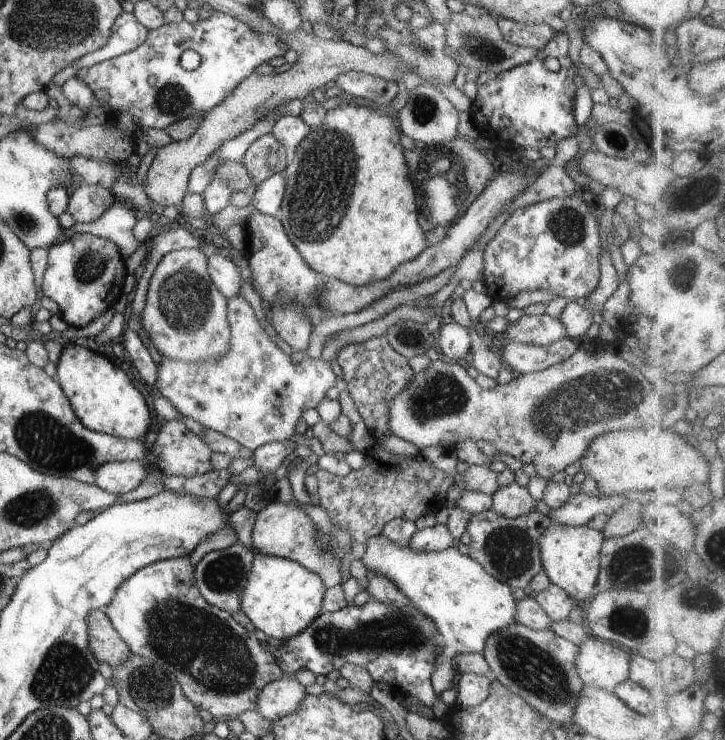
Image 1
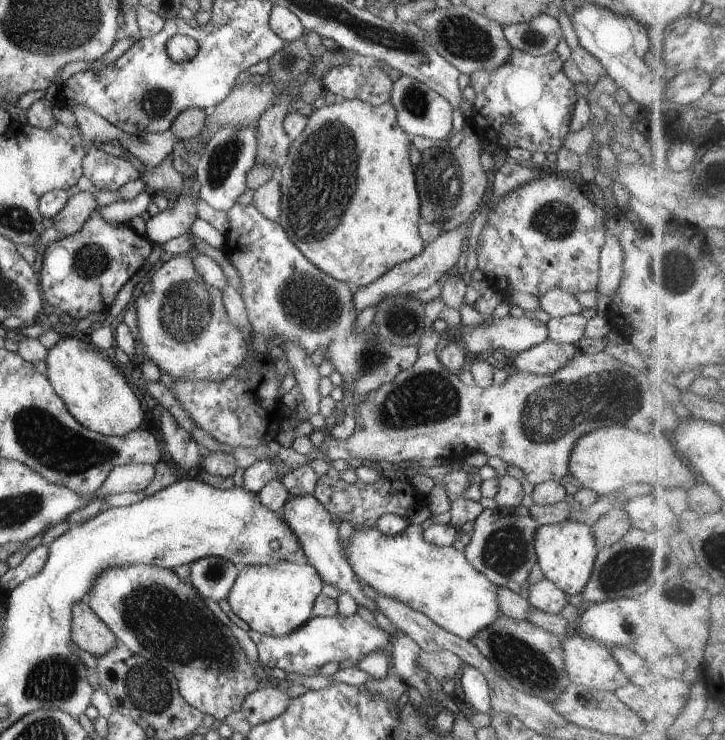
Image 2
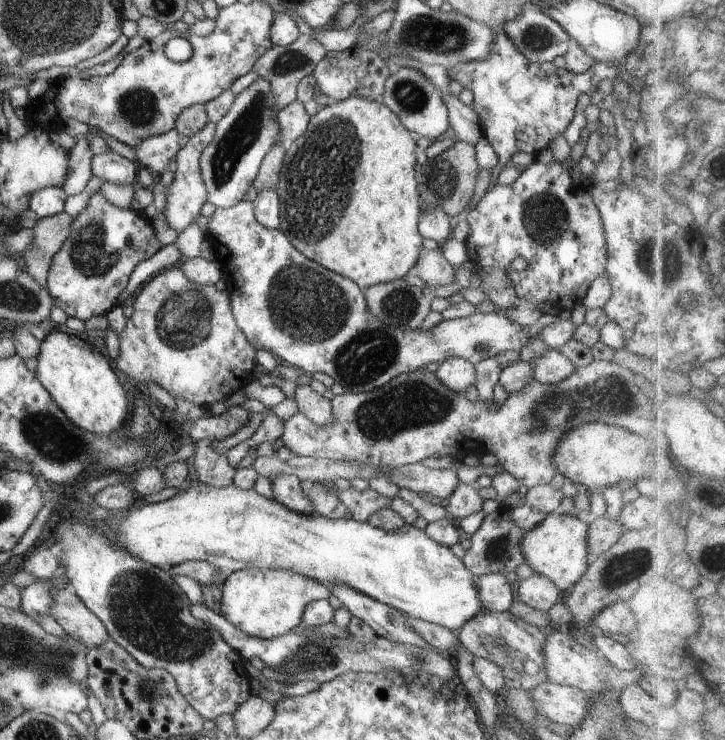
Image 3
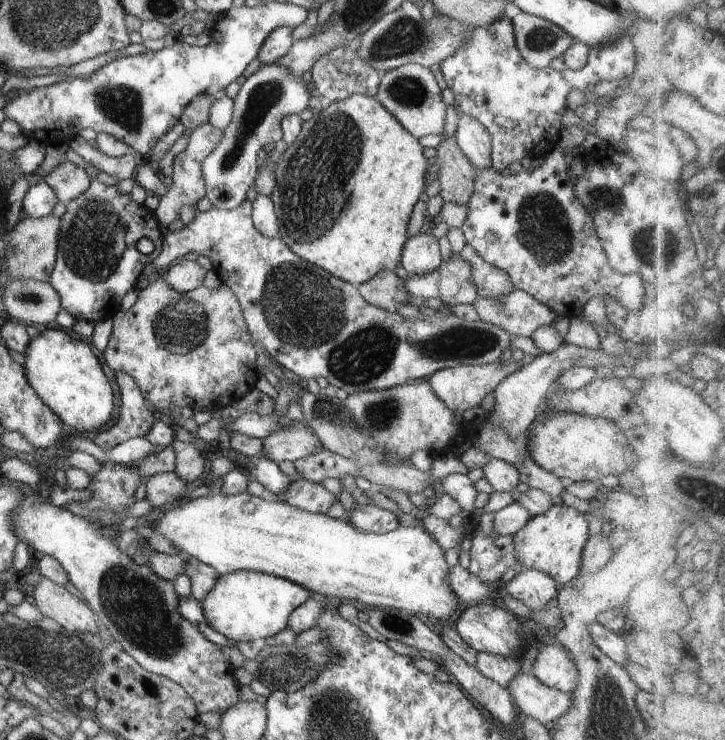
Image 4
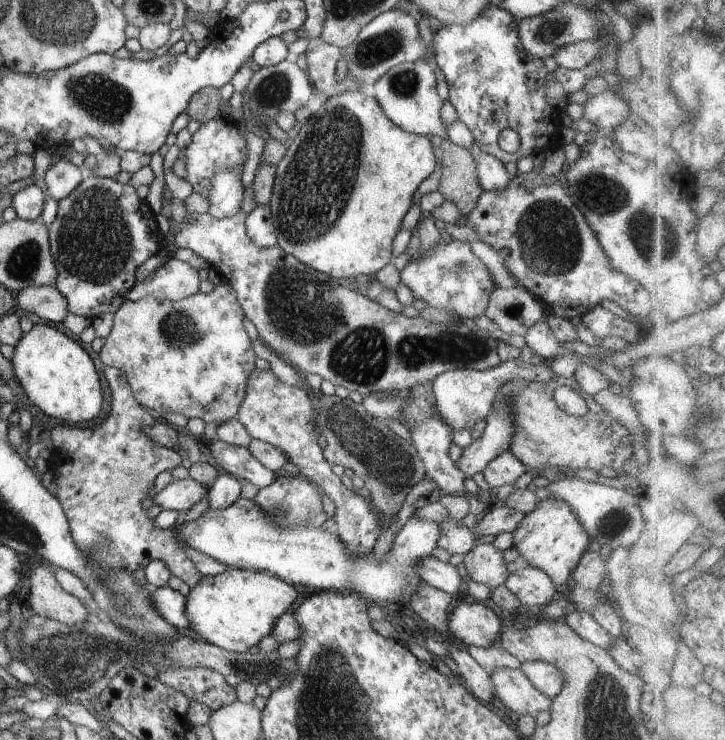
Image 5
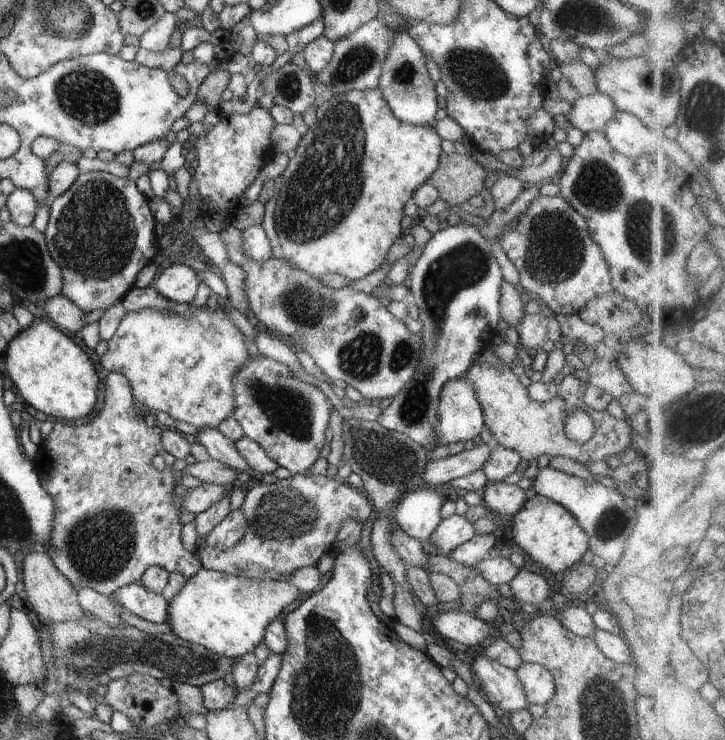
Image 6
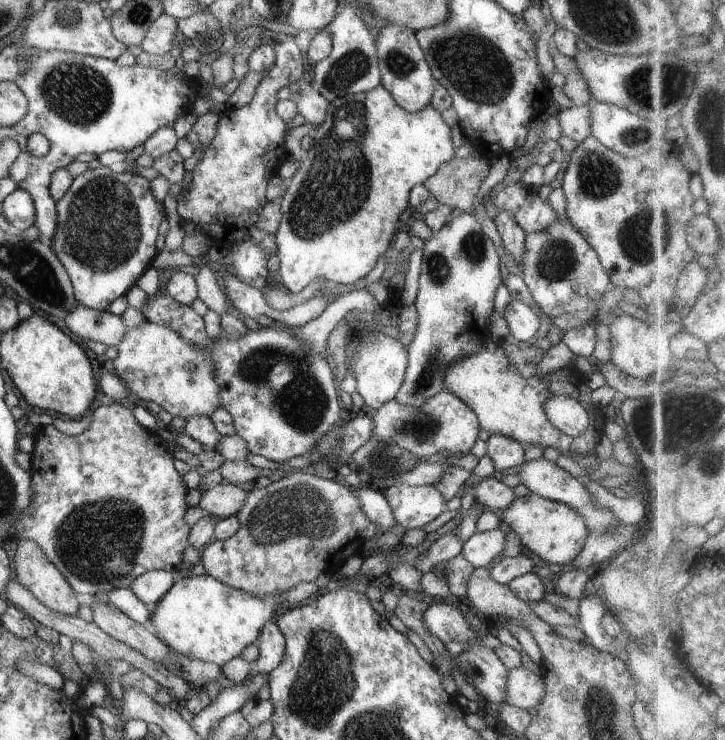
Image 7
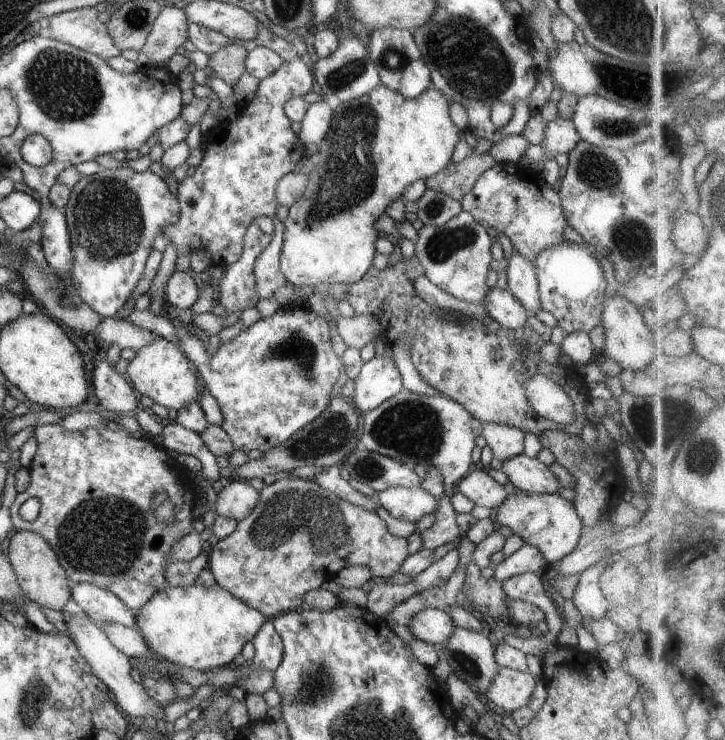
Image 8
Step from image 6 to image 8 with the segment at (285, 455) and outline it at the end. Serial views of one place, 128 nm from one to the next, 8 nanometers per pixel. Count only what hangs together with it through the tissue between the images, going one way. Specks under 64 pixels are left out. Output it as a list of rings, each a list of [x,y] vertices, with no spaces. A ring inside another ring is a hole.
[[[305,304],[281,307],[272,316],[259,319],[230,342],[220,344],[212,356],[206,351],[207,338],[196,338],[194,333],[185,332],[178,318],[173,324],[177,329],[180,348],[200,371],[206,388],[219,404],[223,418],[220,426],[238,451],[248,453],[250,450],[259,450],[264,453],[282,446],[296,430],[310,424],[326,410],[332,398],[332,388],[337,385],[340,374],[343,374],[343,362],[332,348],[326,320]]]

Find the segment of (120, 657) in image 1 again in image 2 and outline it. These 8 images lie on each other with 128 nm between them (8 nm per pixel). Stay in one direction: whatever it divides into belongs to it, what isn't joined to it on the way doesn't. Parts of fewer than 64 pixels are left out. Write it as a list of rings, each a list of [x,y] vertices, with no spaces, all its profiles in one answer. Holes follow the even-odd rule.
[[[85,600],[74,604],[70,616],[70,630],[74,644],[94,657],[104,656],[118,641],[107,624],[88,608]]]

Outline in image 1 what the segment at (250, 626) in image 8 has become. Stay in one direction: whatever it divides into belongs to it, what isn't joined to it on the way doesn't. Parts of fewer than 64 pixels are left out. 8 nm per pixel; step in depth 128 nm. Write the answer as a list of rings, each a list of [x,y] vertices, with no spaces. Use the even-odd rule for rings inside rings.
[[[243,510],[238,515],[226,515],[231,526],[238,534],[239,542],[246,546],[254,556],[255,564],[249,575],[249,582],[242,594],[241,611],[252,621],[252,625],[268,637],[290,641],[302,633],[321,613],[326,586],[316,573],[309,572],[296,562],[281,557],[263,556],[252,545],[253,515]]]

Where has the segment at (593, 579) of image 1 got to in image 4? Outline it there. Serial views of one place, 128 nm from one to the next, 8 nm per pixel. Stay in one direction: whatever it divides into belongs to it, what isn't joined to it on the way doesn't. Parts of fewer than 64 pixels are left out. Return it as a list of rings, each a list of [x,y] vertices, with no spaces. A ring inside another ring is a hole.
[[[552,504],[546,513],[533,517],[513,536],[517,560],[527,569],[540,570],[548,574],[559,588],[570,583],[581,572],[581,553],[589,540],[589,520],[588,513],[580,514],[566,504],[562,506]]]

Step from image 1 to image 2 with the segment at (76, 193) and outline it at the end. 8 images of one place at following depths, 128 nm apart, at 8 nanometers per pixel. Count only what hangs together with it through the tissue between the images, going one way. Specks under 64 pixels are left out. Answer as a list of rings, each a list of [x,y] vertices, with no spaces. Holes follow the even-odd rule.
[[[80,191],[71,195],[63,210],[52,218],[52,227],[62,234],[62,238],[78,232],[86,220],[100,209],[95,194],[90,191]]]

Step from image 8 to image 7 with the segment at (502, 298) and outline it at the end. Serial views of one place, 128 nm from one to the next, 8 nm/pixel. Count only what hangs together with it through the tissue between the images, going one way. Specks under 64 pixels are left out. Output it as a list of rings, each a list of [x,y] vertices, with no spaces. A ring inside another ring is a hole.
[[[513,298],[502,318],[507,322],[511,340],[522,346],[529,346],[540,330],[538,309]]]

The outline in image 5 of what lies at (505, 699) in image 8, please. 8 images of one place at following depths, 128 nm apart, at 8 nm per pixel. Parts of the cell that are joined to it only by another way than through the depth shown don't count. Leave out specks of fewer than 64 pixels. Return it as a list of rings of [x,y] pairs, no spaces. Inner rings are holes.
[[[540,660],[527,661],[520,669],[542,694],[554,699],[563,688],[565,679],[562,672],[555,666]]]

